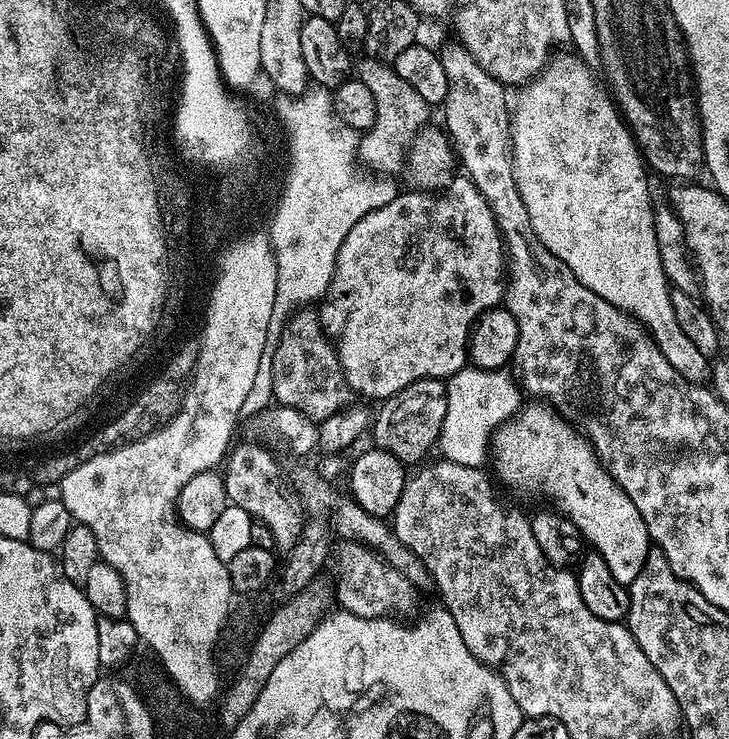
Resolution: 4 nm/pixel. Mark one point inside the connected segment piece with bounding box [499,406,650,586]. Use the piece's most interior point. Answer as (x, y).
(539, 448)

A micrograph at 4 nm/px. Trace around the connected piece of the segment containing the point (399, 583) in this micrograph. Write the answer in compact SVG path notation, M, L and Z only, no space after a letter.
M340 540L337 545L330 556L330 568L332 564L332 584L336 587L336 600L340 603L337 605L343 611L362 618L384 618L395 613L392 612L395 608L404 608L411 602L414 595L411 582L398 574L398 570L394 570L394 566L390 566L390 562L386 562L376 549L357 544L355 540Z

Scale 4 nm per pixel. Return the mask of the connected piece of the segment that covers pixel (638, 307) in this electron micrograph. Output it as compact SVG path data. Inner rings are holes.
M570 56L557 61L555 59L540 76L523 85L519 89L520 97L517 100L515 97L514 111L510 116L512 121L512 165L516 171L516 181L520 187L522 200L526 202L526 208L530 210L530 218L534 222L534 234L538 234L538 238L546 246L546 250L550 250L550 254L554 254L559 260L566 262L566 266L570 266L574 278L578 278L578 282L582 282L582 286L586 286L586 290L594 290L594 294L598 294L598 298L606 298L606 302L610 302L610 306L622 310L626 315L644 325L648 335L658 346L658 350L662 350L662 358L666 358L666 362L670 362L670 366L674 366L674 370L678 370L678 374L682 374L682 378L686 378L691 384L704 384L710 376L709 357L704 356L702 350L698 350L698 346L694 346L694 342L690 342L690 338L686 338L682 326L678 326L678 318L674 318L670 282L662 270L662 258L658 258L658 234L654 234L653 201L648 200L648 174L650 175L650 172L646 167L642 149L637 144L631 127L626 123L617 101L612 96L608 97L609 89L607 87L604 89L596 81L597 73L579 57Z

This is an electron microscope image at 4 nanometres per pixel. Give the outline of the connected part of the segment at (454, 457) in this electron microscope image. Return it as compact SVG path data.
M465 366L462 371L447 377L446 422L442 424L438 445L439 455L443 459L471 468L487 465L488 443L491 442L492 435L494 440L501 425L511 421L522 408L521 389L508 374L504 370L486 374L483 368Z

